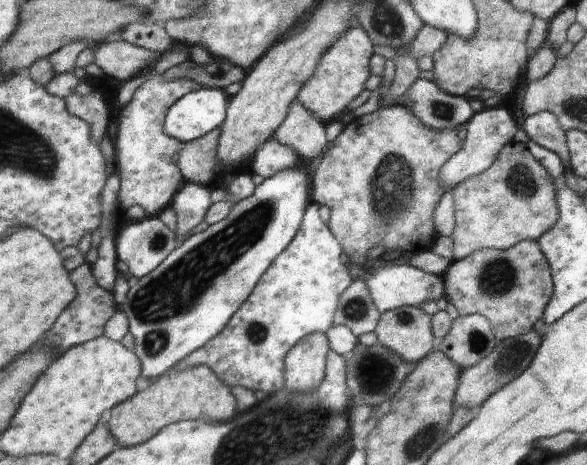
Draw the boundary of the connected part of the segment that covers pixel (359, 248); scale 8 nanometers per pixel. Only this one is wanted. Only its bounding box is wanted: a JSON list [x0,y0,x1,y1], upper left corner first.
[312,104,462,267]

